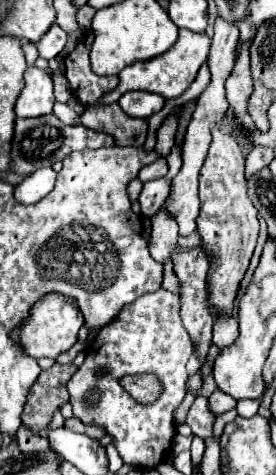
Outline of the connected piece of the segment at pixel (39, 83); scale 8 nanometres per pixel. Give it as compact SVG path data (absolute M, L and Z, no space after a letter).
M28 67L24 73L24 89L16 101L16 117L42 117L52 113L54 93L52 79L38 67Z

